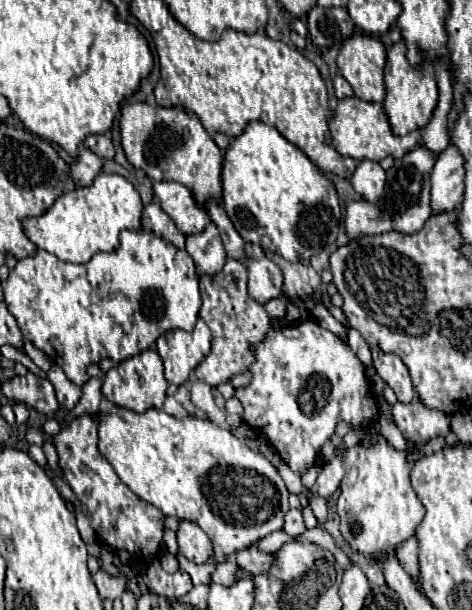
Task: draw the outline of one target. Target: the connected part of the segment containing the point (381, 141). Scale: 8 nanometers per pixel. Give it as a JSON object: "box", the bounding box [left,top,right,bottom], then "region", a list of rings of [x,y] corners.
{"box":[329,96,419,160],"region":[[[357,96],[339,100],[337,108],[333,110],[333,116],[329,118],[329,130],[333,136],[333,148],[345,156],[345,158],[355,158],[355,160],[383,160],[385,156],[393,156],[393,158],[401,158],[405,156],[411,148],[417,146],[419,140],[419,130],[411,132],[403,138],[397,138],[391,134],[387,116],[383,112],[381,104],[373,104],[373,102],[365,102],[359,100]]]}

